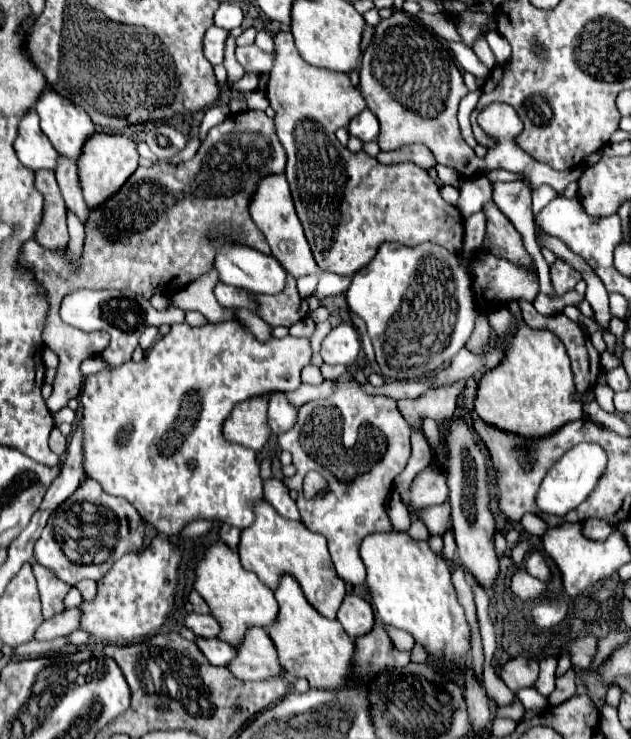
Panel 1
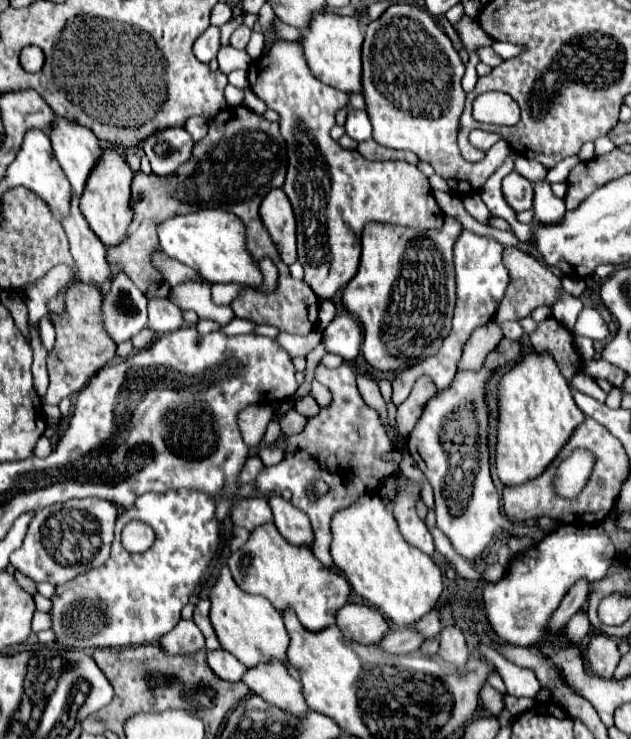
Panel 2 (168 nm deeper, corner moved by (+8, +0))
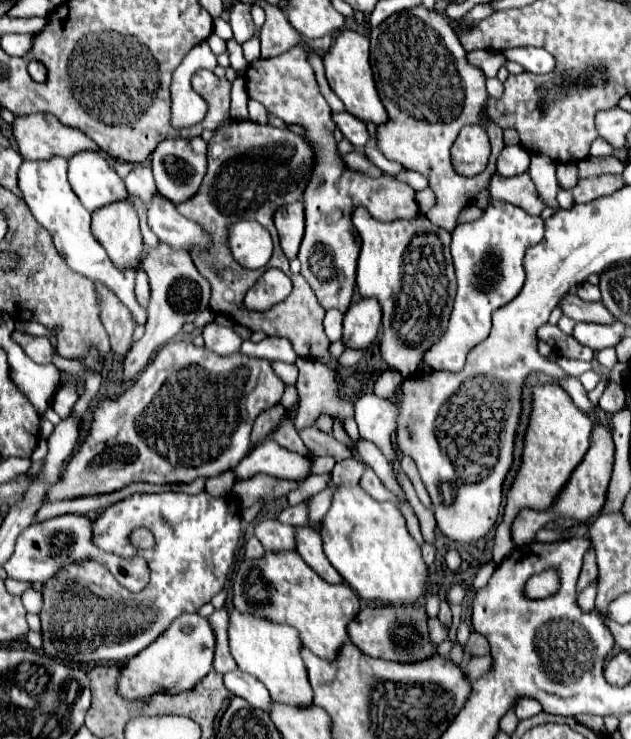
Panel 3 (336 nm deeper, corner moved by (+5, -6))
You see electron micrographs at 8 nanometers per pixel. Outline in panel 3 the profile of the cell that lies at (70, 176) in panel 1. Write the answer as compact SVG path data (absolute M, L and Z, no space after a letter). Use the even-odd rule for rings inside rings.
M96 286L100 294L100 308L102 308L102 322L110 334L110 348L118 356L126 356L132 348L132 334L136 328L136 322L132 320L130 310L118 302L118 298L104 290L104 286Z

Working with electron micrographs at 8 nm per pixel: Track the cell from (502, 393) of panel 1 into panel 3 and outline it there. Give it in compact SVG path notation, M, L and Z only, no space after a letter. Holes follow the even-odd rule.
M540 384L534 386L534 404L532 404L532 416L528 424L528 432L524 438L524 454L522 454L522 466L516 474L516 480L506 496L506 508L504 516L496 528L494 538L494 560L500 564L508 554L508 536L510 526L520 510L532 508L532 510L548 510L562 488L566 486L572 470L582 462L586 450L590 448L590 432L592 432L592 420L574 406L574 402L560 390L558 384Z

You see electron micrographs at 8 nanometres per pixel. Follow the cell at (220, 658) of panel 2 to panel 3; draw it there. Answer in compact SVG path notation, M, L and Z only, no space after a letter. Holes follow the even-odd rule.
M240 670L228 672L228 674L224 674L224 684L234 696L244 698L248 704L252 704L264 712L270 712L272 698L270 698L268 690L250 674L244 674Z

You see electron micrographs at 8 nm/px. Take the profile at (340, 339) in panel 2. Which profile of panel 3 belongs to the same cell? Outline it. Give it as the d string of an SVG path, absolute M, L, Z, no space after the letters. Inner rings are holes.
M362 298L344 314L344 342L348 348L368 348L382 326L382 308L376 298Z

